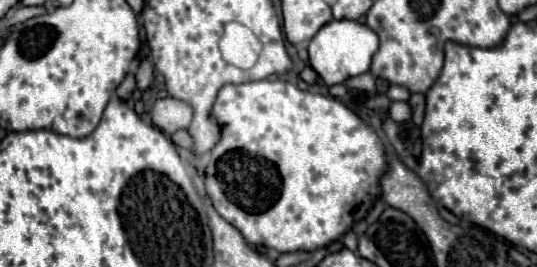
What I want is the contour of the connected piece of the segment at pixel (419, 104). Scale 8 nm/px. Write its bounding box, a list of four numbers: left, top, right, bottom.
[409,94,425,128]

